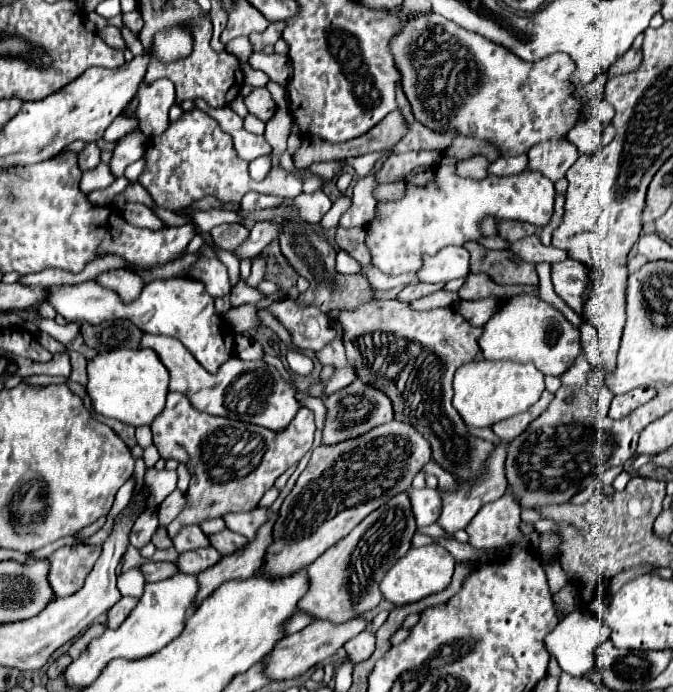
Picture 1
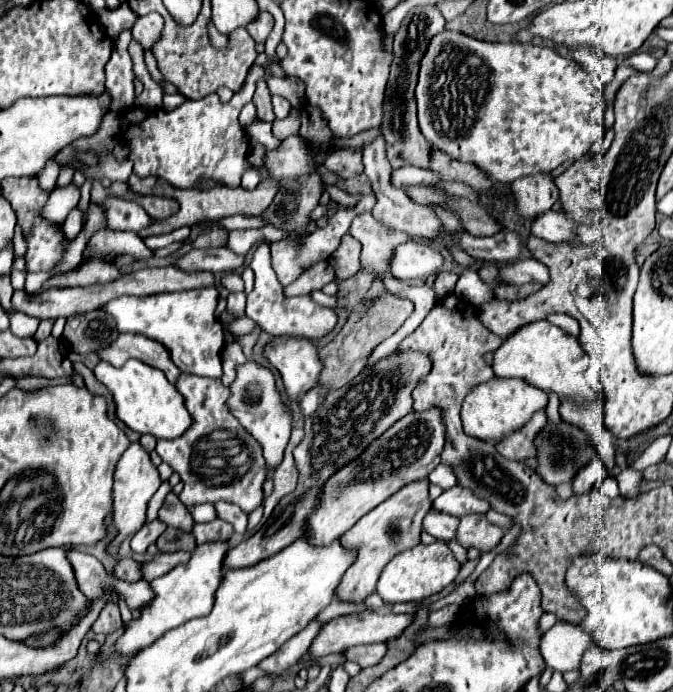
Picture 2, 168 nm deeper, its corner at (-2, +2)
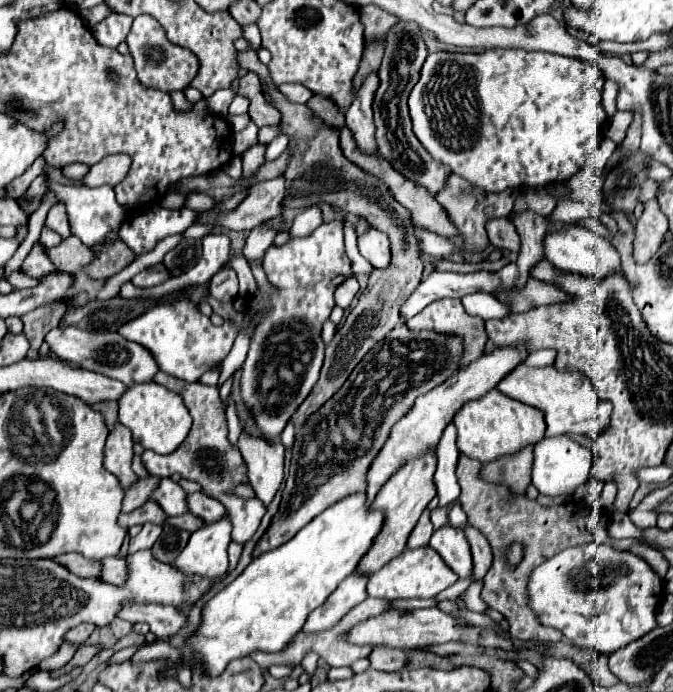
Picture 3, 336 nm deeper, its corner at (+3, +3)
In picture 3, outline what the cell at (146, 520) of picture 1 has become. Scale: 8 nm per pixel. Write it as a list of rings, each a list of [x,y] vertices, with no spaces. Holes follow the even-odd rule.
[[[144,524],[140,534],[130,538],[130,554],[144,550],[144,548],[152,548],[154,542],[158,540],[160,532],[162,532],[162,526],[158,526],[158,524]]]

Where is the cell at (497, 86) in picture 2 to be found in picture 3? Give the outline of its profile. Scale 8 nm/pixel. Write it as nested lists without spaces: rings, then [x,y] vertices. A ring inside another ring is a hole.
[[[486,50],[486,52],[432,52],[428,54],[420,80],[412,88],[408,106],[414,134],[454,174],[486,192],[502,192],[530,184],[536,188],[548,182],[572,178],[586,156],[602,142],[606,114],[600,102],[604,76],[596,64],[548,52],[528,50]]]

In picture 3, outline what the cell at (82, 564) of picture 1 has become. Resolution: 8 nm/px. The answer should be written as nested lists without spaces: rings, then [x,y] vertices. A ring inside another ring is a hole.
[[[122,604],[118,618],[128,620],[132,624],[150,624],[150,632],[156,634],[156,638],[176,634],[186,620],[174,606],[164,604]]]

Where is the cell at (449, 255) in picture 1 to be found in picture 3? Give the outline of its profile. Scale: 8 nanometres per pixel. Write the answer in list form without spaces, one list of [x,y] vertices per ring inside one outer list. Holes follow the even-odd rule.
[[[370,230],[358,238],[360,254],[374,264],[374,268],[386,268],[390,264],[390,240],[384,232]]]

